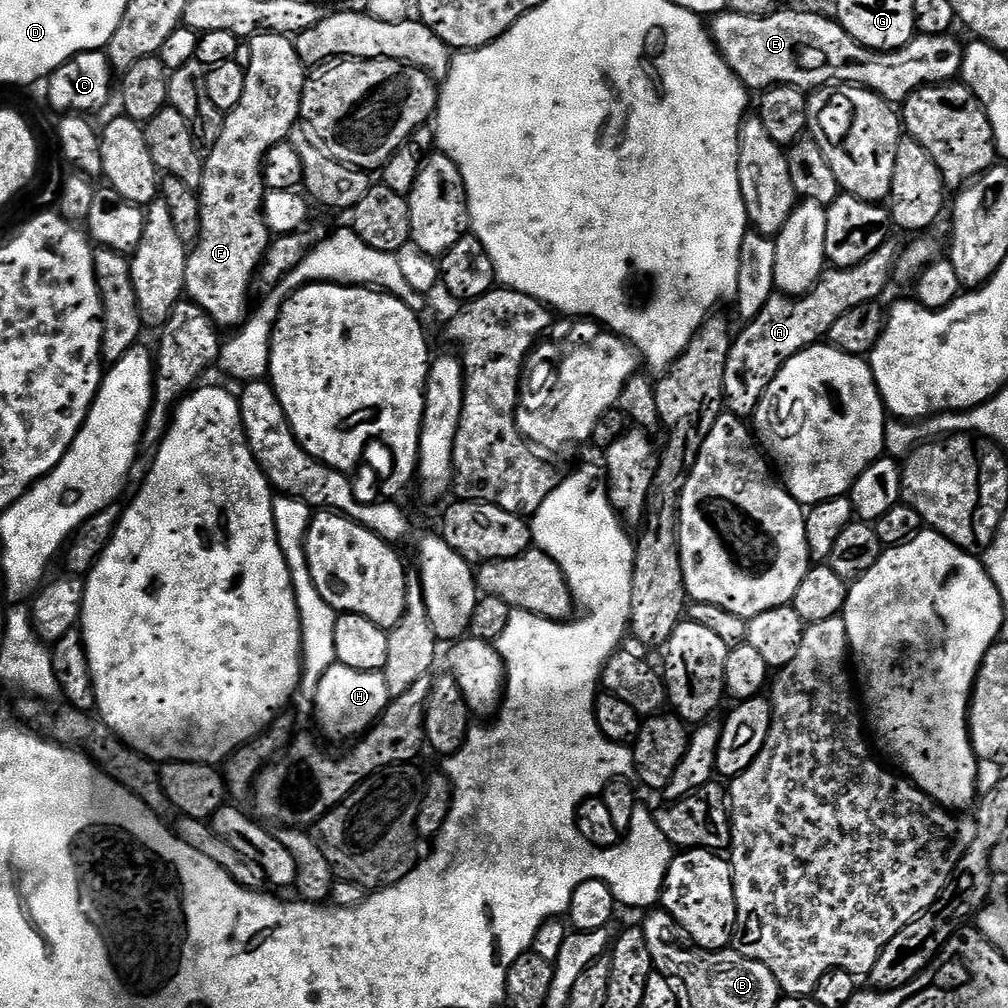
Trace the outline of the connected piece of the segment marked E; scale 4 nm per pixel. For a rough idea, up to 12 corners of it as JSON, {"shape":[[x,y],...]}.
{"shape":[[784,8],[711,17],[750,90],[857,84],[896,106],[960,76],[955,35],[893,52]]}

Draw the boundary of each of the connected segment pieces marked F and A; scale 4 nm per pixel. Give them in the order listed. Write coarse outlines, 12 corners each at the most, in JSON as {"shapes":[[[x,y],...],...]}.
{"shapes":[[[257,32],[207,153],[184,290],[249,315],[270,243],[264,159],[300,120],[295,43]],[[889,238],[829,267],[805,296],[774,294],[735,333],[724,403],[755,417],[778,370],[893,283]]]}

